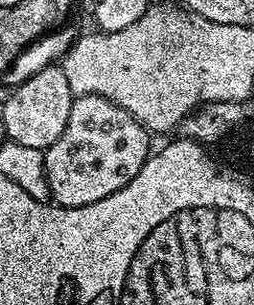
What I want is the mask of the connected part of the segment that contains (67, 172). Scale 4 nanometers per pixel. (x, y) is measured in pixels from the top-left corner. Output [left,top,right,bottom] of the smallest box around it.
[44,95,152,208]

